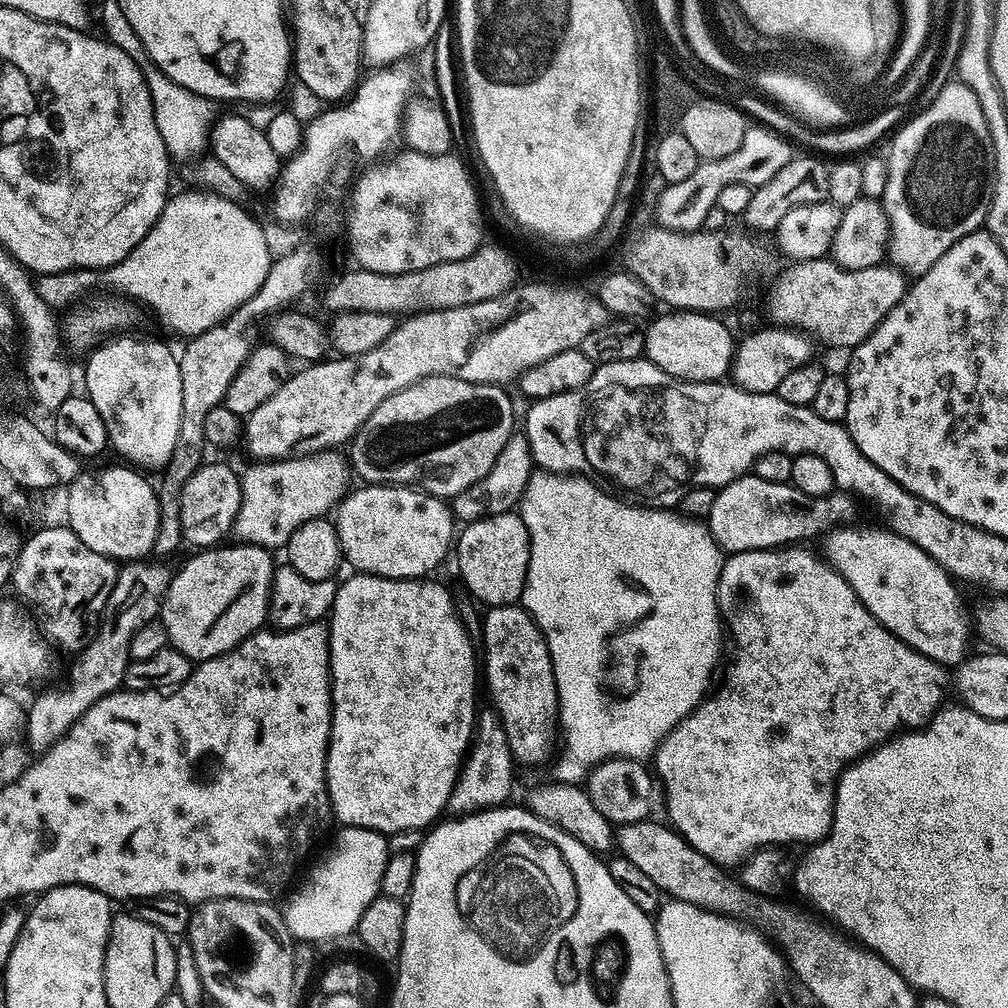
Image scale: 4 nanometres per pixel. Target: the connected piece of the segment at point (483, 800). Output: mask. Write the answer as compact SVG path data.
M481 711L478 723L474 728L474 743L467 753L466 759L452 787L448 799L447 811L453 817L473 816L476 812L484 812L487 808L499 808L512 792L512 767L514 761L508 745L506 732L500 724L500 717L495 711Z

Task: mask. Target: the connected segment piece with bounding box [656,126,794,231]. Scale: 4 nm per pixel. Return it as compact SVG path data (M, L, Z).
M749 127L748 133L742 138L742 146L738 146L734 154L723 156L721 160L715 162L701 163L700 167L694 170L694 174L690 174L685 180L665 185L656 207L657 214L660 214L659 223L669 229L683 231L686 226L684 219L687 216L702 211L707 204L711 205L725 186L733 183L737 178L744 178L751 168L756 168L752 172L753 185L772 178L786 162L792 160L794 148L791 147L793 148L793 145L784 136L772 131L769 127Z

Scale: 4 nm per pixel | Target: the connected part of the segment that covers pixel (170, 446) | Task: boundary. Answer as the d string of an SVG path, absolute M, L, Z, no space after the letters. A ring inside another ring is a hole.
M116 340L113 344L102 344L91 353L93 356L84 368L84 384L88 387L88 399L94 402L98 414L102 414L111 451L125 456L128 459L125 461L137 469L163 469L174 454L178 426L182 422L182 374L177 353L156 340Z

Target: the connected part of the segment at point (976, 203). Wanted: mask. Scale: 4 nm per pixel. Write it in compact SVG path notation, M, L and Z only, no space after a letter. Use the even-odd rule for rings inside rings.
M953 82L953 84L946 85L929 102L928 108L922 109L909 124L908 122L909 120L899 125L898 131L895 133L897 136L892 140L892 149L886 152L888 181L886 182L886 190L882 197L882 203L884 212L888 215L888 230L890 233L888 251L886 253L887 259L905 273L919 274L930 266L934 266L934 262L938 262L938 258L942 258L942 254L946 254L946 250L950 250L950 246L954 246L954 242L958 242L966 234L977 231L987 221L988 211L992 205L992 189L996 179L996 154L992 147L992 139L990 138L990 130L986 122L986 114L982 114L982 106L978 102L974 90L970 90L962 83Z

